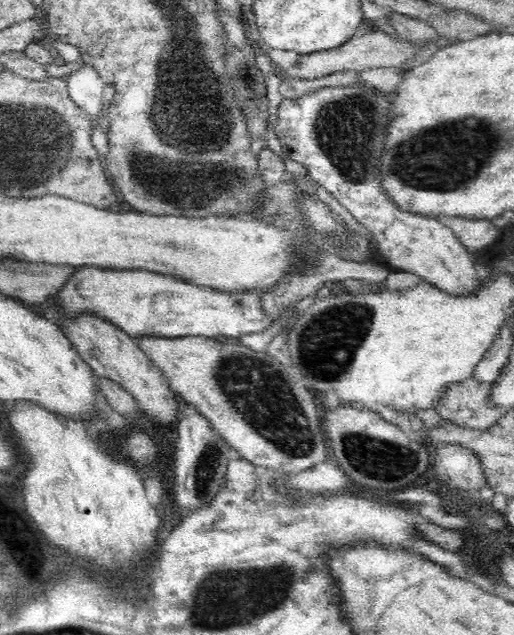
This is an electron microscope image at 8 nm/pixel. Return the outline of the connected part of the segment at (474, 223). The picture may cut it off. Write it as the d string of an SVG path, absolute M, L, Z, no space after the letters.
M443 217L443 223L447 225L459 242L469 248L483 248L495 240L497 226L493 225L489 220L471 220L461 217Z

